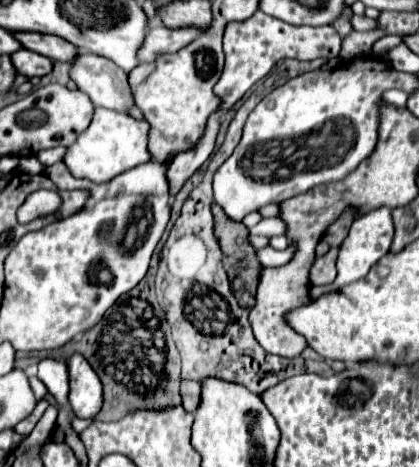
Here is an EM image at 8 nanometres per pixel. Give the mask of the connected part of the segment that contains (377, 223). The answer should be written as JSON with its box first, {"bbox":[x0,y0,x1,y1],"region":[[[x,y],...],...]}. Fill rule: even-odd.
{"bbox":[311,208,393,296],"region":[[[389,208],[369,210],[369,214],[359,216],[351,224],[347,238],[339,246],[339,254],[337,254],[337,278],[335,278],[335,282],[331,286],[327,286],[327,288],[311,288],[311,294],[319,296],[323,292],[337,290],[337,288],[341,288],[345,284],[351,284],[351,282],[363,278],[369,272],[369,268],[375,266],[377,260],[389,252],[391,240],[393,240],[393,220],[391,220],[391,210]]]}

